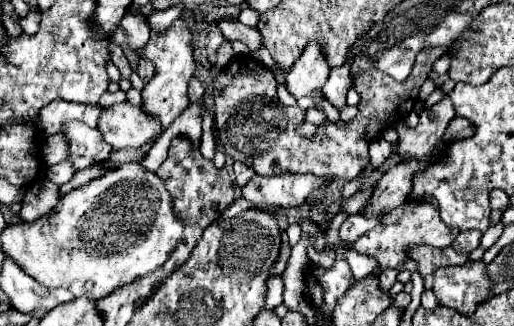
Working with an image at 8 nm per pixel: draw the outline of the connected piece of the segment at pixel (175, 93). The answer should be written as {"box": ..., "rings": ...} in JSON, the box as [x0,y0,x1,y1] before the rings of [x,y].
{"box":[135,17,197,129],"rings":[[[181,17],[171,27],[167,27],[163,33],[151,31],[147,45],[143,49],[135,49],[135,55],[155,63],[155,77],[143,87],[143,103],[145,103],[143,109],[145,113],[159,117],[163,129],[167,129],[181,115],[181,111],[189,105],[187,87],[197,69],[197,63],[193,59],[191,37],[193,37],[193,31],[189,29],[187,21]]]}

